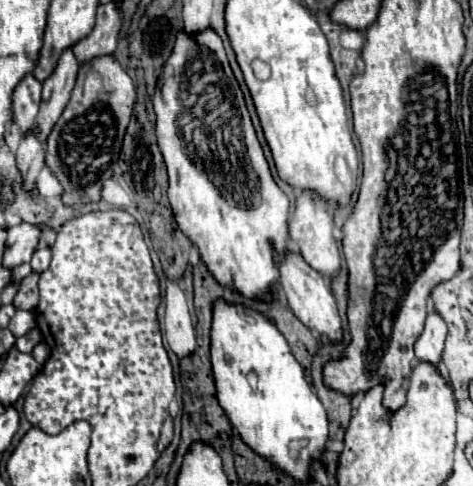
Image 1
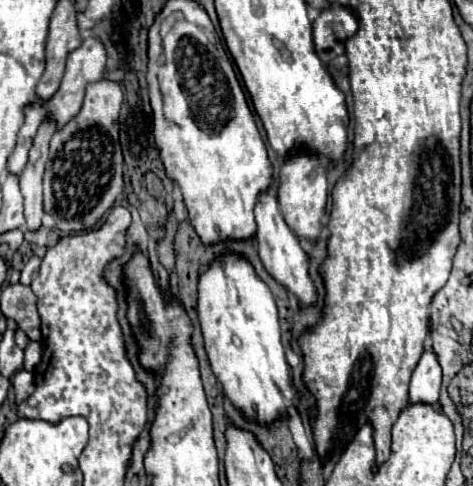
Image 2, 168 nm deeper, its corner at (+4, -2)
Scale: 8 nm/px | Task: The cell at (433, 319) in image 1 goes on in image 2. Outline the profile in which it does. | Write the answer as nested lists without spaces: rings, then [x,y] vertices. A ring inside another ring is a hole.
[[[425,351],[421,361],[417,363],[411,387],[409,387],[409,403],[423,403],[433,405],[439,401],[439,387],[441,387],[441,367],[433,351]]]

